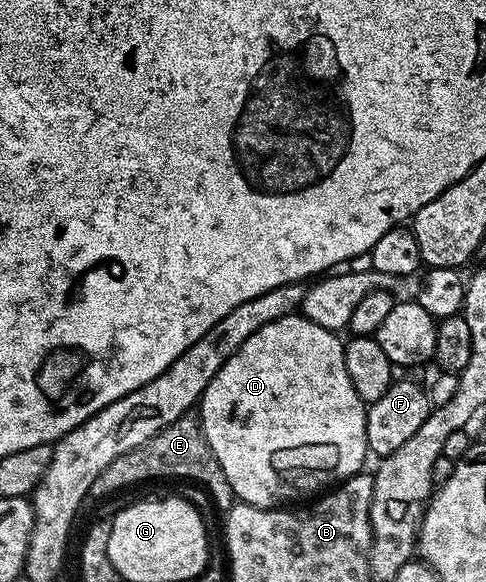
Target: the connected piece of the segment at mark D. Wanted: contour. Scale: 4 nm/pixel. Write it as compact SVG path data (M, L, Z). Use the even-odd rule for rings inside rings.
M292 316L277 318L271 324L259 328L259 332L255 332L243 344L239 344L239 348L235 348L235 352L231 352L231 356L227 356L227 360L223 360L219 372L215 372L211 384L204 392L204 402L203 425L208 430L211 444L219 456L219 464L223 464L223 472L227 472L227 480L233 489L234 499L241 506L250 506L253 510L289 508L320 495L326 488L333 488L349 481L360 471L357 469L360 468L361 461L365 458L365 449L370 449L371 446L365 419L367 399L355 388L351 376L347 376L347 368L343 368L340 337L334 331L323 328L319 324L304 322Z

